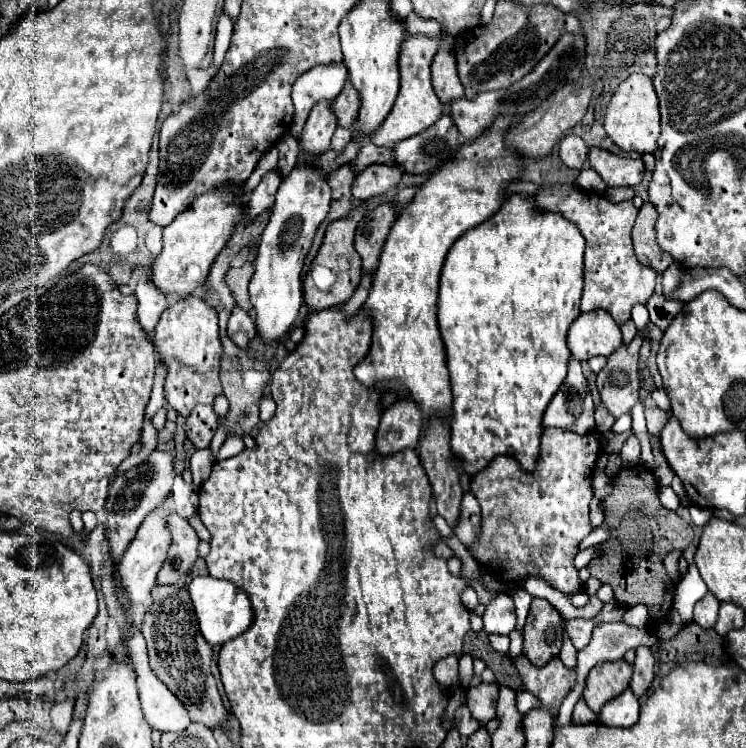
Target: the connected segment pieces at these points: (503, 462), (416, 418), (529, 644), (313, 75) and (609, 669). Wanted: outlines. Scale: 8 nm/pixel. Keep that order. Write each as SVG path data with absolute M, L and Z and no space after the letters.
M545 428L541 436L541 456L533 474L527 474L517 466L511 456L497 456L489 468L471 478L471 494L481 506L481 532L469 546L471 556L485 568L497 572L505 582L517 584L527 578L541 578L551 588L565 596L583 592L583 582L573 560L579 552L579 544L593 530L589 522L589 502L593 498L591 476L599 456L603 454L603 440L599 432L575 434L561 428Z
M401 398L401 402L395 402L381 418L377 450L381 454L395 454L405 448L417 448L423 424L425 418L421 418L421 410L417 410L409 398Z
M533 598L527 624L523 628L523 654L541 668L559 656L563 644L563 620L559 612L543 598Z
M331 62L325 66L315 66L301 74L293 86L295 116L291 124L291 134L299 140L303 126L311 108L321 100L335 100L347 80L347 70L343 62Z
M625 660L603 662L593 666L587 676L583 700L597 714L603 708L603 704L619 696L629 686L631 674L633 674L633 668Z

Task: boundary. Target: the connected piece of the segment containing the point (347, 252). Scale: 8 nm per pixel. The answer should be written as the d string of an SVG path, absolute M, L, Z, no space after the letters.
M361 204L359 208L351 210L345 218L329 224L325 238L323 238L323 246L317 252L317 256L303 280L305 304L311 310L325 310L331 306L345 304L351 298L351 294L355 292L359 278L361 278L361 258L353 246L353 234L355 234L357 224L361 222L361 216L365 216L365 214L367 214L367 208Z

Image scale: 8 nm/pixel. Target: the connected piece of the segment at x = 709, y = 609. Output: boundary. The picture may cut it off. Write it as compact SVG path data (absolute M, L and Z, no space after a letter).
M707 592L707 596L703 596L697 604L695 604L695 622L703 628L713 628L717 622L717 612L719 612L719 600Z

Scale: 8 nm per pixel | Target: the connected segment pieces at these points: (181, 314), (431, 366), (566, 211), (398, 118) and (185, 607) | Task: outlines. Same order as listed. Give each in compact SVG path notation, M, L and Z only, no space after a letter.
M191 294L185 300L175 302L161 314L155 328L155 352L161 354L169 368L165 380L165 398L169 406L181 416L187 416L197 404L213 404L213 400L223 392L219 382L219 364L223 356L223 346L219 338L219 322L215 308L207 306L203 298Z
M497 118L497 122L489 126L489 130L485 130L481 138L475 138L473 142L463 142L461 150L457 150L457 154L449 162L439 166L421 186L417 186L413 200L401 210L397 222L391 226L389 238L385 240L379 258L379 268L375 272L369 298L361 308L373 318L373 344L367 358L355 366L357 380L367 388L389 388L393 384L399 384L401 396L411 396L413 400L417 400L427 416L451 416L453 402L445 346L437 324L441 268L453 242L467 230L491 218L501 208L507 186L521 178L523 156L515 148L505 146L503 136L515 122L517 118Z
M551 184L551 186L543 186L535 196L533 202L537 206L537 210L541 212L557 212L563 218L567 218L569 222L573 222L585 242L585 288L583 288L583 298L581 298L581 312L591 312L591 310L607 310L613 320L617 324L623 324L631 318L631 308L635 304L645 304L647 298L655 292L655 284L657 284L657 272L651 270L651 266L645 266L637 260L635 252L633 252L633 242L631 242L631 228L635 224L637 218L637 208L633 206L633 202L611 202L609 198L605 198L599 192L587 192L581 190L575 184Z
M409 36L403 42L401 58L399 58L399 70L401 70L401 90L397 94L395 106L389 112L389 118L371 134L371 142L377 146L393 146L405 138L411 138L415 134L421 134L429 126L433 126L443 116L443 104L439 102L437 94L431 86L431 60L439 48L437 38L413 38Z
M155 584L151 596L153 596L153 604L145 614L141 632L147 640L149 662L155 676L183 702L183 706L191 716L191 722L201 722L209 728L221 726L221 722L227 716L227 710L221 702L221 696L215 686L215 678L209 670L213 650L205 642L199 630L187 586Z

